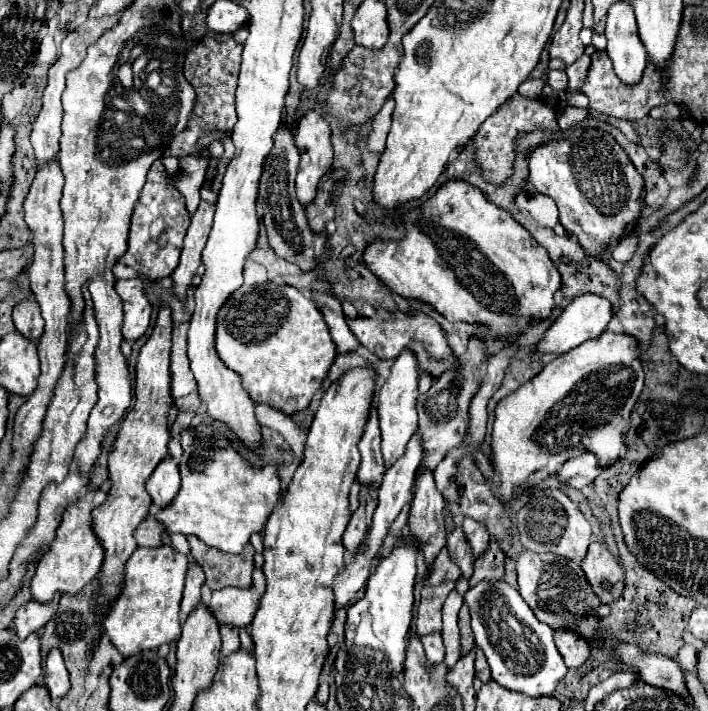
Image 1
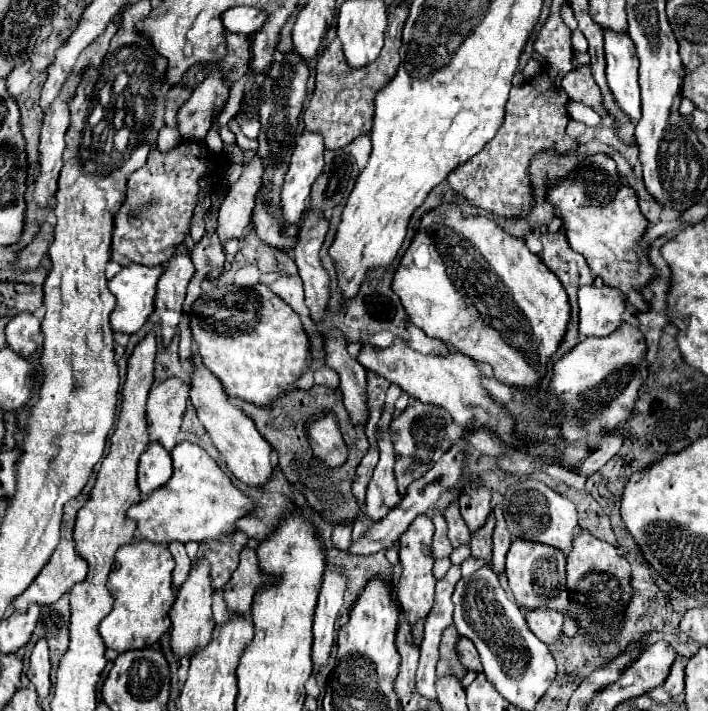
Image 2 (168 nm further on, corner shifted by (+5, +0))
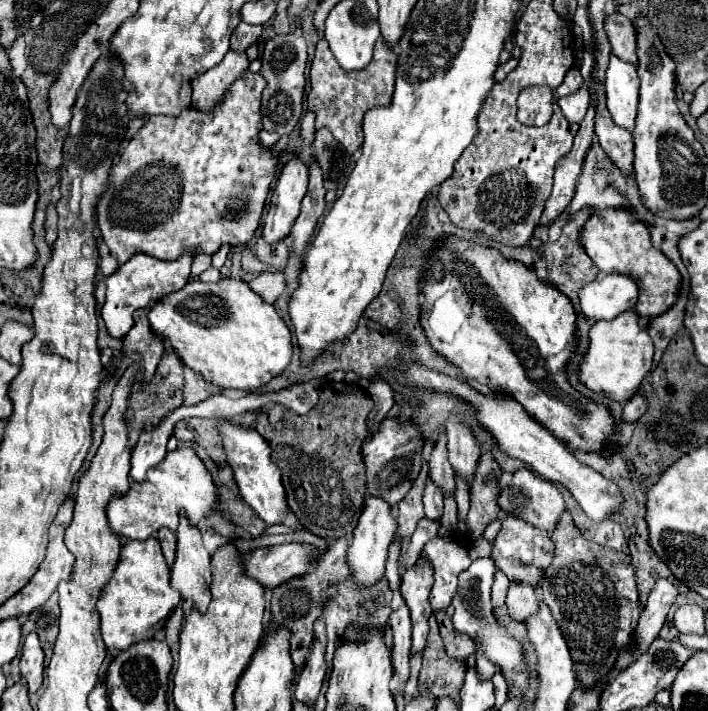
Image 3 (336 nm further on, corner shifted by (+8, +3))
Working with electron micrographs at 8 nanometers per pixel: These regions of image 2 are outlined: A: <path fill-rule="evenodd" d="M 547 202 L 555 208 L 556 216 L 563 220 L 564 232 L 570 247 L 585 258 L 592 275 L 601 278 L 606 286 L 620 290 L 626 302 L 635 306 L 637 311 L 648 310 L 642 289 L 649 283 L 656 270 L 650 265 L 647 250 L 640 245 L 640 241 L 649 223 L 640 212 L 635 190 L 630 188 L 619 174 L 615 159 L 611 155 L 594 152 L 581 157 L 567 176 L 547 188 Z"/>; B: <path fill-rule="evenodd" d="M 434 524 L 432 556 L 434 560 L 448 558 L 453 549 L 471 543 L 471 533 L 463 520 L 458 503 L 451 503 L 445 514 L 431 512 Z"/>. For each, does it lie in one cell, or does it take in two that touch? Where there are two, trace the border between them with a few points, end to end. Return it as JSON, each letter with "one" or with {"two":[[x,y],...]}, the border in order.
{"A":"one","B":{"two":[[444,514],[447,526],[447,539],[454,548]]}}

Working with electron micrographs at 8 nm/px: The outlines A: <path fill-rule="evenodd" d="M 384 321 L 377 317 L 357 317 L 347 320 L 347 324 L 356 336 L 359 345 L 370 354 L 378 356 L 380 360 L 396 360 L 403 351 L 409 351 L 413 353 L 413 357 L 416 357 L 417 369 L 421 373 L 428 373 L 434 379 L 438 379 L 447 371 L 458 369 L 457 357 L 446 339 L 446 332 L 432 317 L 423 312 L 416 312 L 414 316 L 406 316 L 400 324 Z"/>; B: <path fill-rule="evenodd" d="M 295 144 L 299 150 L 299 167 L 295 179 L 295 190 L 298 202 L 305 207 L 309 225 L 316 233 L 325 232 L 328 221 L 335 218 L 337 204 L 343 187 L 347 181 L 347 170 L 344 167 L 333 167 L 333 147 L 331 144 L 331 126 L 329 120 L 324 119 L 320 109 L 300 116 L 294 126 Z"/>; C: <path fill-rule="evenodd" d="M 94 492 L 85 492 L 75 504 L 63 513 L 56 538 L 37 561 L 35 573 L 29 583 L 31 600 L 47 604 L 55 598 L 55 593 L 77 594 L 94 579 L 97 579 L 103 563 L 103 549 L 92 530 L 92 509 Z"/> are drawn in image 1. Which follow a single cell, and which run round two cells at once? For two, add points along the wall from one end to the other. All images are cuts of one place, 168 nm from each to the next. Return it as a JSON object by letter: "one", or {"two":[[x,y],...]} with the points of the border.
{"A":"one","B":{"two":[[332,168],[320,179],[314,197],[304,206]]},"C":"one"}

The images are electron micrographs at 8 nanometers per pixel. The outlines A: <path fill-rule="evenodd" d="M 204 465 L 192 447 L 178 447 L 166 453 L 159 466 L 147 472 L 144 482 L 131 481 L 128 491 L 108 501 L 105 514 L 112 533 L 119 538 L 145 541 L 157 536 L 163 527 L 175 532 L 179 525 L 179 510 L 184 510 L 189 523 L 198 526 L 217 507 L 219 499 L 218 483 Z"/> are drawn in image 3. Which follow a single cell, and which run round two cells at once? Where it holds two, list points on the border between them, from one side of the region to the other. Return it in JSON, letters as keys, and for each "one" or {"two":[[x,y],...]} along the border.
{"A":"one"}

